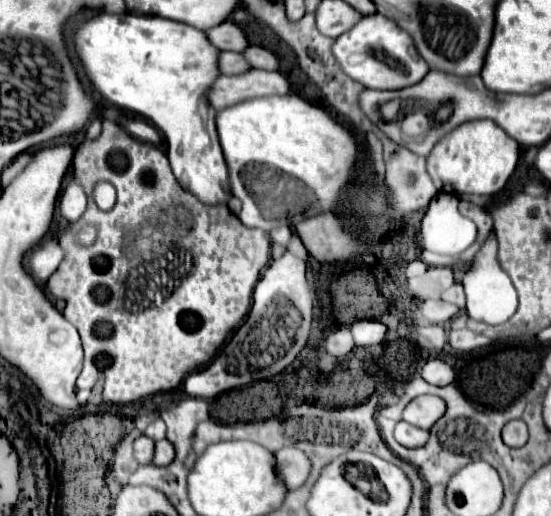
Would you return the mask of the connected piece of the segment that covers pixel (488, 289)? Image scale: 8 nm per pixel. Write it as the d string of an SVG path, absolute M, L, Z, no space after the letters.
M493 230L481 242L481 246L471 262L471 268L463 276L463 286L465 286L465 296L467 296L467 314L473 320L497 326L497 324L507 322L515 314L517 294L515 294L511 278L505 274L505 270L501 268L501 264L497 260L497 236Z

